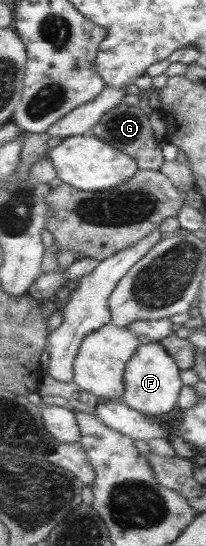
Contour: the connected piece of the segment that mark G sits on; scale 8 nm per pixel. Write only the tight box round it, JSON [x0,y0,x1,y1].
[90,102,166,170]

